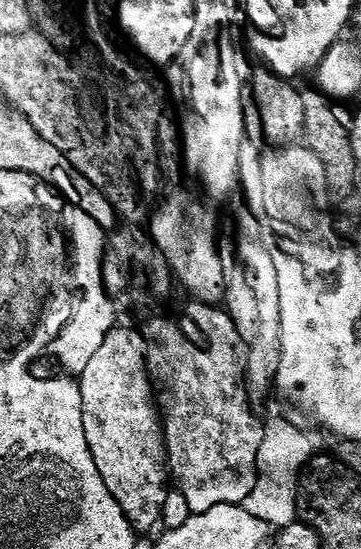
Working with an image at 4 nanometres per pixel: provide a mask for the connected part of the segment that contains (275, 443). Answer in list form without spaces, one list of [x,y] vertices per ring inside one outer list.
[[[280,417],[274,418],[270,423],[267,422],[264,425],[260,454],[256,460],[259,480],[253,485],[252,494],[244,500],[243,512],[253,522],[265,521],[266,524],[273,525],[273,530],[276,531],[293,524],[297,520],[294,486],[302,470],[309,464],[313,453],[307,435],[294,422],[283,421]]]

